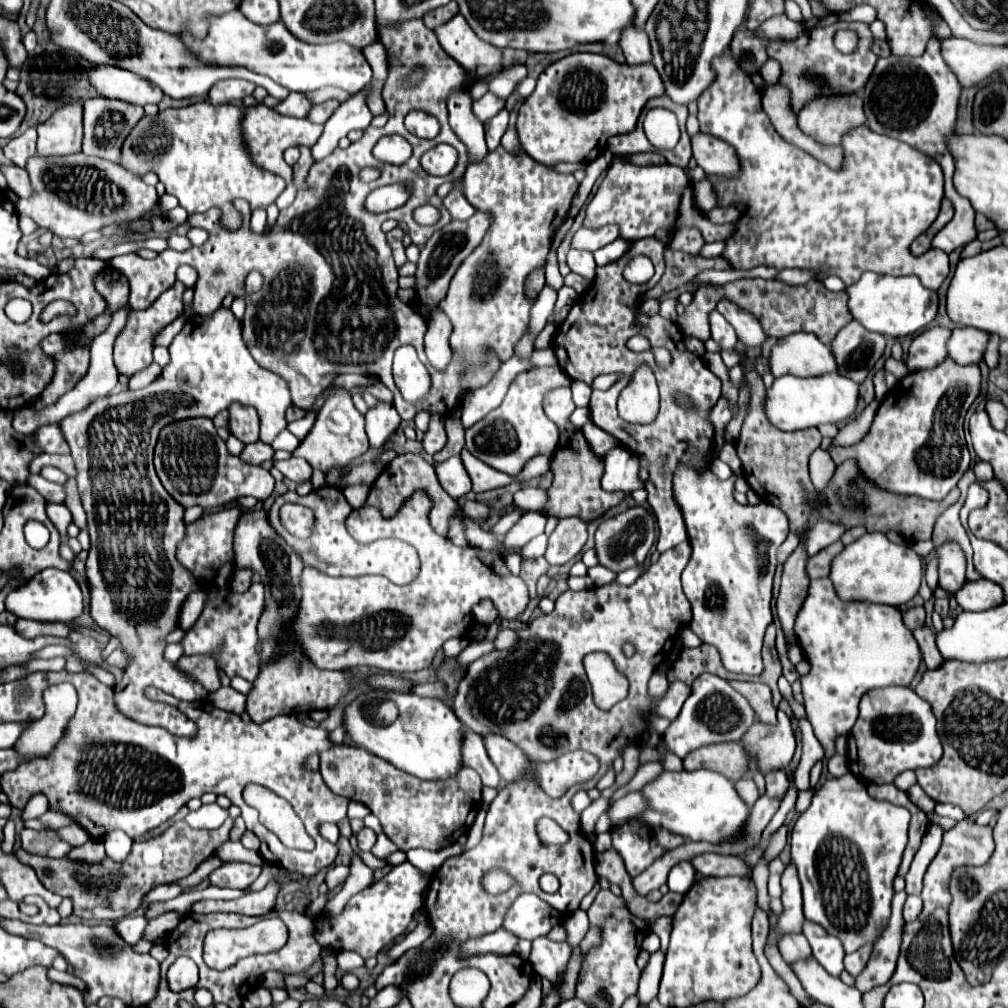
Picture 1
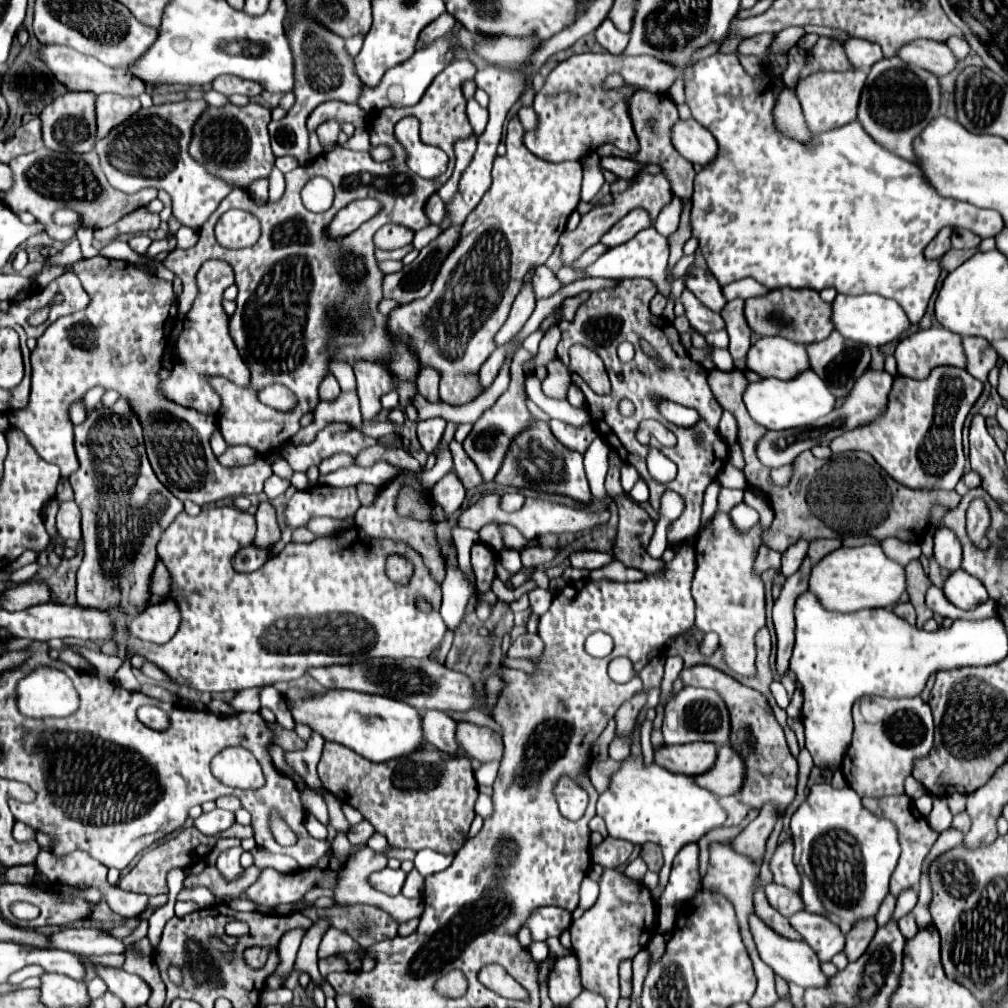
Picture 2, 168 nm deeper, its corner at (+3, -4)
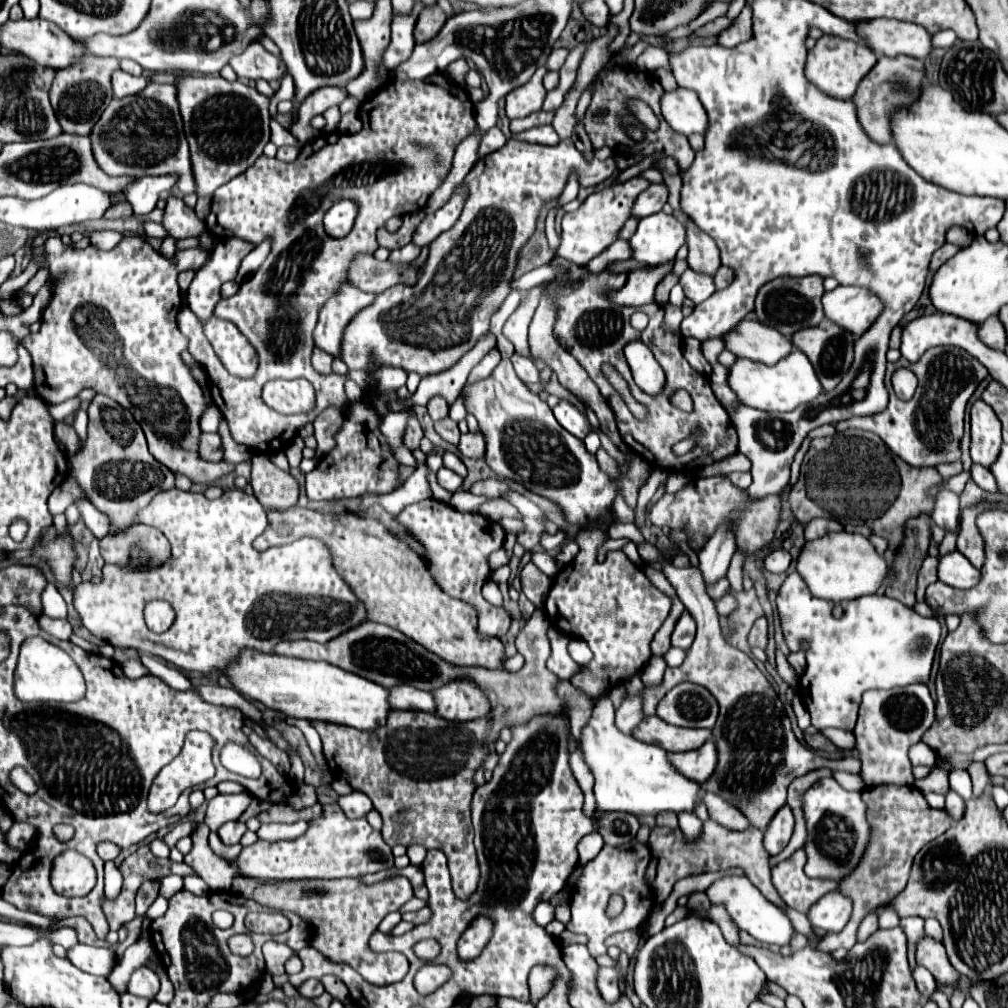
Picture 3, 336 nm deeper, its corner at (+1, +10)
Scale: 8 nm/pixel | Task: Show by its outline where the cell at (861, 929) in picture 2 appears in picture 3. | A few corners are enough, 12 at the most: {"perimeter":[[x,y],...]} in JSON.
{"perimeter":[[914,786],[864,788],[872,826],[840,882],[848,926],[820,950],[850,950],[866,914],[896,898],[914,856],[952,820]]}

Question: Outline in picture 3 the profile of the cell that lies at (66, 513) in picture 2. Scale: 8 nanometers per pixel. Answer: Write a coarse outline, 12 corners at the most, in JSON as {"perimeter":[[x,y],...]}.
{"perimeter":[[86,498],[74,502],[80,520],[102,540],[110,532],[110,518]]}

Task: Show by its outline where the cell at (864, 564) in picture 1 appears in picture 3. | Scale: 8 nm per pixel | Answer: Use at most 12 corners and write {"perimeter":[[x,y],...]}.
{"perimeter":[[862,534],[806,542],[796,570],[816,598],[874,594],[886,560]]}

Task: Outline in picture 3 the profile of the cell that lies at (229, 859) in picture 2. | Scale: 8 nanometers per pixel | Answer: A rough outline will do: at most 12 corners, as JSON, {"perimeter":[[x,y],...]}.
{"perimeter":[[226,822],[218,836],[220,840],[236,840],[246,832],[246,824],[242,822]]}

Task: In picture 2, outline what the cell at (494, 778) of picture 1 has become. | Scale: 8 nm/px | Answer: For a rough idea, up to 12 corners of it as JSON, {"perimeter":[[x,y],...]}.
{"perimeter":[[440,710],[422,714],[422,736],[438,750],[466,754],[454,740],[456,722]]}

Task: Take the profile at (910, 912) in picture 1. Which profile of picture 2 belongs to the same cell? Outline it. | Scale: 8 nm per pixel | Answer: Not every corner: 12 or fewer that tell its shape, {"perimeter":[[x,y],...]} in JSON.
{"perimeter":[[914,914],[904,916],[898,928],[906,940],[914,938],[918,926]]}

